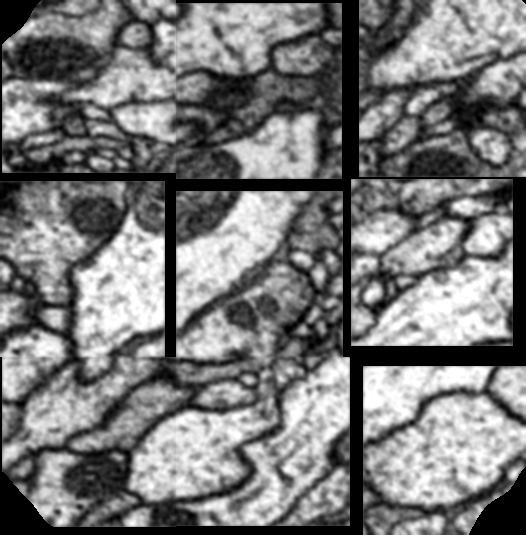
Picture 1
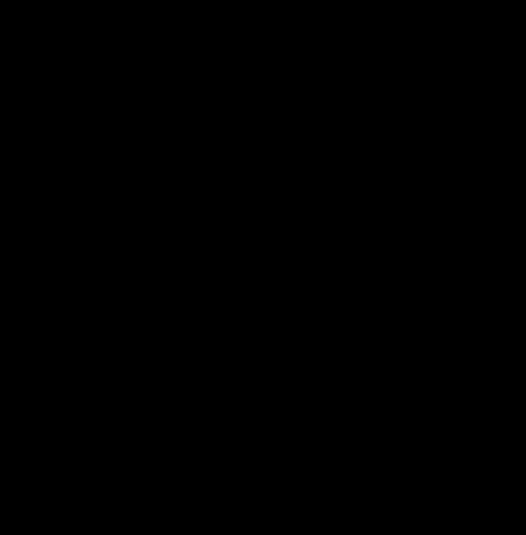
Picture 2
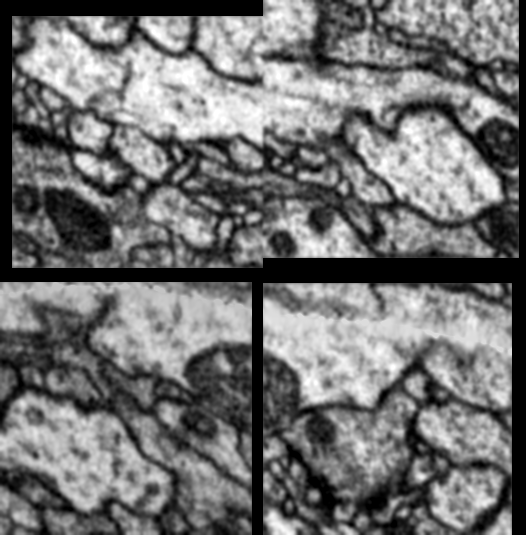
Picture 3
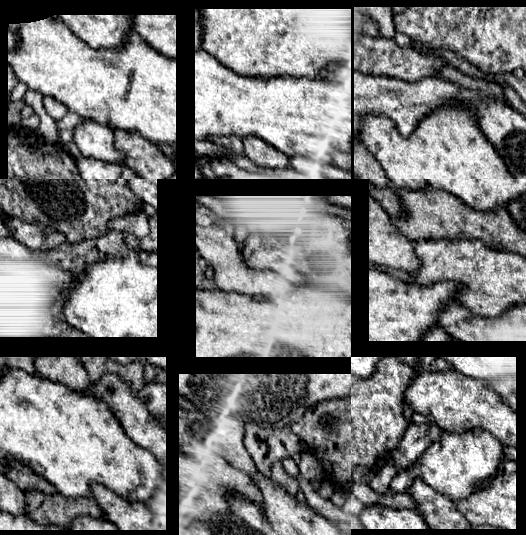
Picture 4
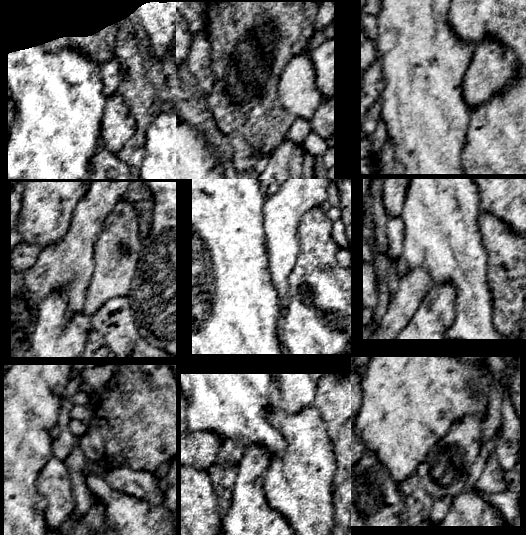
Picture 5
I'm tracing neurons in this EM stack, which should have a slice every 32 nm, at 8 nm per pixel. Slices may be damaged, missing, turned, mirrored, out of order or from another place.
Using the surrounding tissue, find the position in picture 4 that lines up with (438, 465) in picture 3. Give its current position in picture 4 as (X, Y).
(436, 435)

